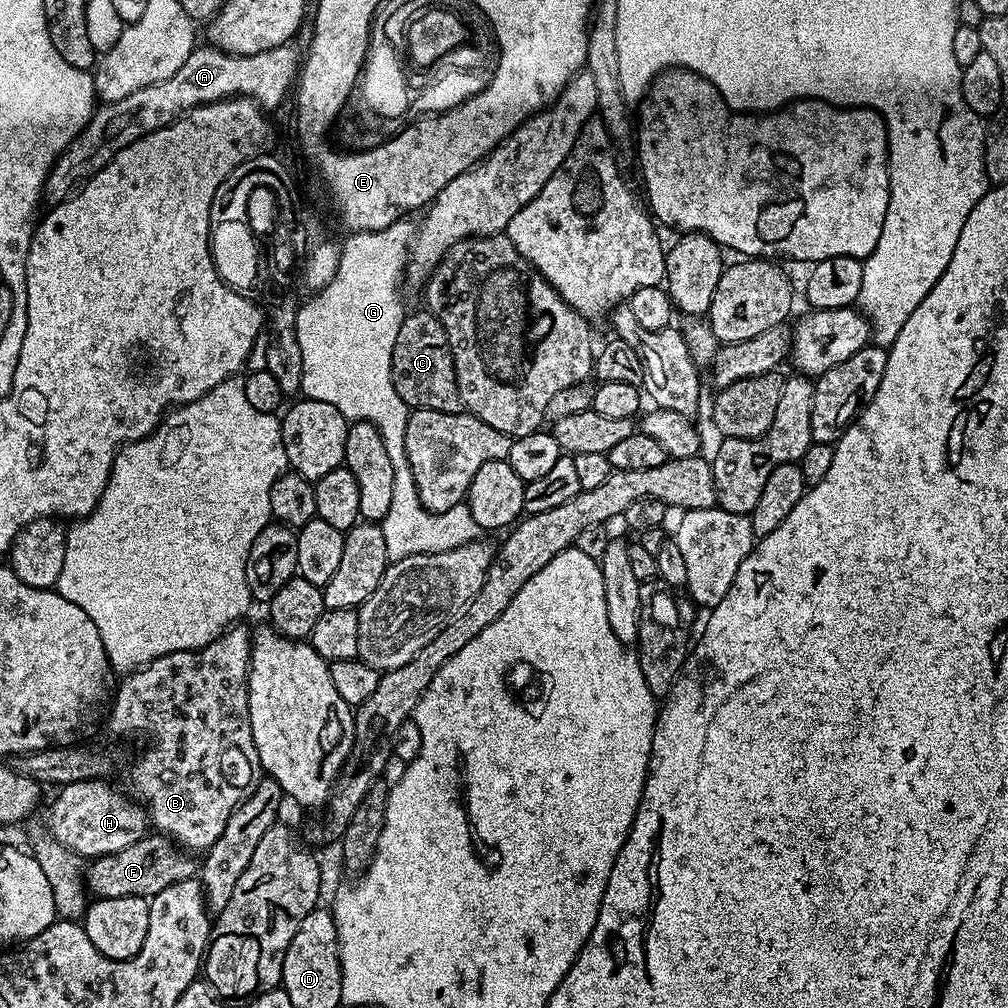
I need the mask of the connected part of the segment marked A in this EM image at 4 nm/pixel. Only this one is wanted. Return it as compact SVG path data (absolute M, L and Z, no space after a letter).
M288 44L245 56L211 46L197 46L171 78L154 82L154 86L142 86L142 90L134 90L134 94L126 94L126 98L93 111L88 125L76 135L72 147L60 155L52 168L44 186L47 203L49 200L49 205L61 204L77 185L105 168L119 152L126 150L126 146L154 130L168 127L181 116L187 116L193 108L233 98L254 100L265 110L278 107L287 98L288 91L293 90L301 67L301 53L296 53Z

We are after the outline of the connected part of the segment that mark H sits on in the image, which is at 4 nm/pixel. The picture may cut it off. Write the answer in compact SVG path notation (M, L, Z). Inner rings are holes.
M96 779L61 787L48 812L47 835L81 858L114 854L149 835L147 811L135 799L127 795L124 797L118 789L108 784L107 779Z

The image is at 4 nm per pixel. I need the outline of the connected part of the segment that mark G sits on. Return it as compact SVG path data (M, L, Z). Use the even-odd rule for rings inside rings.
M401 218L380 230L345 235L345 240L340 244L340 261L334 278L326 287L312 294L304 305L296 308L298 346L302 346L303 395L318 402L330 402L330 406L339 410L349 422L370 422L382 434L382 442L386 442L386 454L390 454L390 463L394 465L394 499L390 502L390 510L382 521L389 561L399 560L401 556L412 556L418 550L443 549L446 544L444 520L452 520L450 538L476 538L482 532L474 522L467 503L455 504L452 514L444 512L444 518L436 518L436 512L424 508L414 486L410 462L406 458L406 426L410 409L402 402L398 390L394 390L392 351L406 315L406 307L404 308L403 302L400 301L400 279L405 279L412 237L416 235L417 225L411 224L410 221L411 219Z

